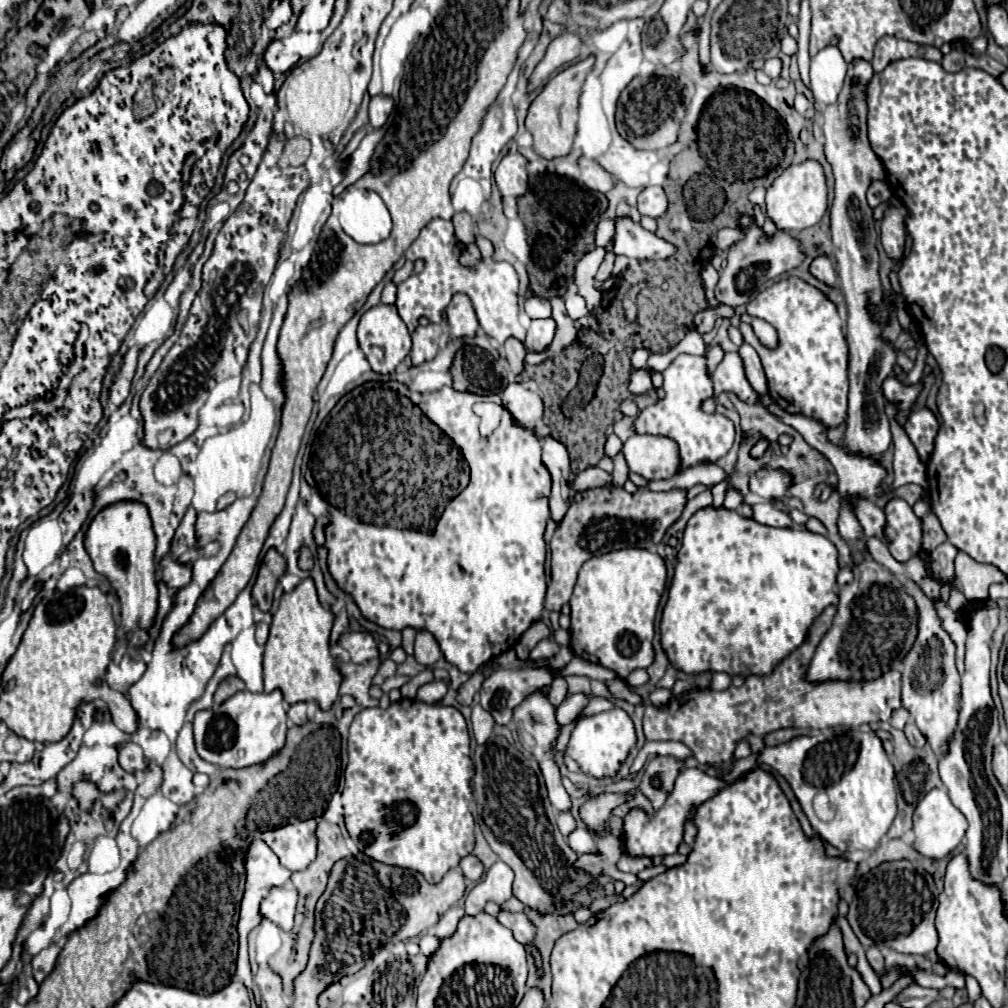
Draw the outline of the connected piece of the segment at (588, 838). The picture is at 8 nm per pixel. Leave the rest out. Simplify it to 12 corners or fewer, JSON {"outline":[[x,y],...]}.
{"outline":[[576,828],[568,844],[578,854],[598,854],[586,828]]}

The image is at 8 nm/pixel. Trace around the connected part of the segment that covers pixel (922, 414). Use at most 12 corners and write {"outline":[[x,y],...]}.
{"outline":[[926,406],[914,410],[904,432],[922,462],[932,454],[938,428]]}

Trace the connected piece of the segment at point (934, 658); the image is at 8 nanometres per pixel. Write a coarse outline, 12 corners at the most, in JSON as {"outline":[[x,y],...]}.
{"outline":[[918,586],[920,632],[904,658],[902,706],[932,750],[956,728],[954,644]]}

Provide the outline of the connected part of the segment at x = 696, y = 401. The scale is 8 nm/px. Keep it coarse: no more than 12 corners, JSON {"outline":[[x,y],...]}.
{"outline":[[676,356],[662,402],[642,410],[636,434],[678,444],[678,470],[714,464],[734,424],[702,410],[714,398],[706,356]]}

